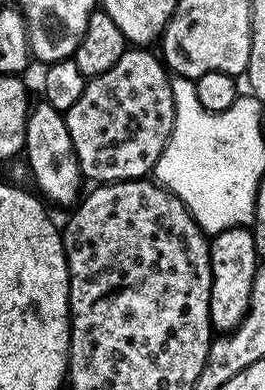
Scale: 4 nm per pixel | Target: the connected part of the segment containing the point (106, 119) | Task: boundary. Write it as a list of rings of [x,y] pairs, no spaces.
[[[125,49],[122,57],[118,57],[118,62],[111,69],[106,69],[106,73],[91,76],[85,82],[82,97],[78,97],[78,102],[72,106],[64,116],[66,125],[70,129],[70,141],[74,141],[74,153],[78,157],[78,165],[80,166],[80,174],[85,180],[93,179],[93,184],[117,183],[118,181],[126,181],[127,179],[145,178],[155,168],[158,157],[162,153],[162,149],[168,144],[168,138],[172,132],[174,125],[174,97],[172,96],[173,80],[170,78],[169,72],[166,70],[165,64],[159,58],[156,59],[151,55],[148,49]]]

